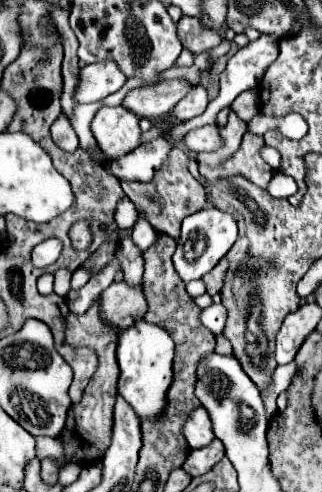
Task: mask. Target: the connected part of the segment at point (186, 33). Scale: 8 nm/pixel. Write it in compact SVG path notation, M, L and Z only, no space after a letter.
M182 16L178 22L178 38L184 48L188 48L192 54L200 54L204 50L210 50L222 42L220 34L204 28L200 24L200 18L190 18Z

